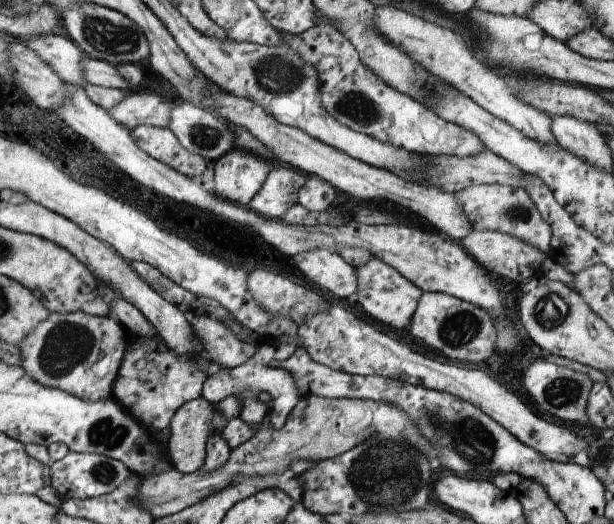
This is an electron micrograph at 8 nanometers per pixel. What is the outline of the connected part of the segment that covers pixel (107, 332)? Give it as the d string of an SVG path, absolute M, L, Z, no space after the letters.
M82 311L50 313L20 347L20 366L42 383L78 398L100 402L113 397L121 362L128 352L129 337L117 319L98 317Z

